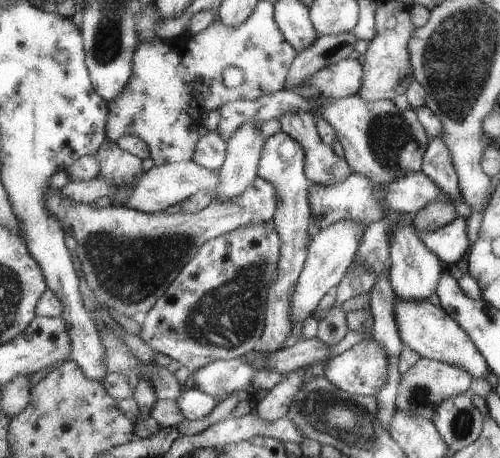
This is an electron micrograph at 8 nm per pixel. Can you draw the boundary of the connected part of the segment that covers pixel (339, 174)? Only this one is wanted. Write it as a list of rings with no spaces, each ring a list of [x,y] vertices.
[[[299,111],[286,112],[279,119],[282,125],[282,131],[285,131],[290,137],[296,138],[306,152],[306,175],[310,181],[317,184],[335,184],[346,180],[353,172],[344,157],[339,157],[333,147],[326,145],[318,131],[318,118],[313,113]]]

